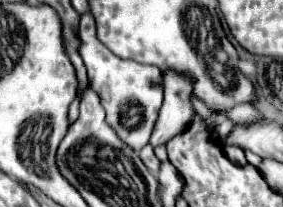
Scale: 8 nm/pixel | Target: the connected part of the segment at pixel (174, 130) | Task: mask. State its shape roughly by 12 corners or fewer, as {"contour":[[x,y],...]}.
{"contour":[[168,69],[166,93],[150,137],[152,147],[168,143],[194,113],[192,77]]}

